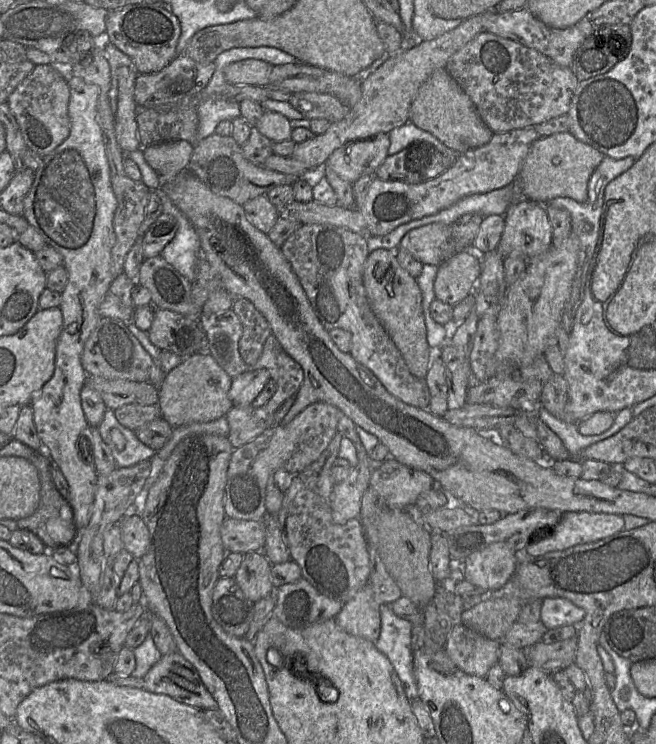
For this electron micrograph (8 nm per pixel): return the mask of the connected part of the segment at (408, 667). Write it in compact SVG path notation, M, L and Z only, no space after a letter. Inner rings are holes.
M389 604L380 605L381 631L375 647L382 652L395 669L407 698L418 698L413 673L413 624L397 616Z

